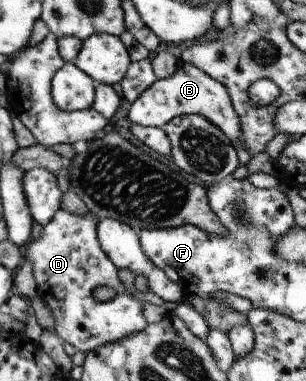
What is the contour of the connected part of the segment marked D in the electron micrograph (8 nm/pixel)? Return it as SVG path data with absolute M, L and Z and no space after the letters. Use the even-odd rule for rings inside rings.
M60 208L42 234L23 248L24 256L34 270L36 294L47 302L54 317L57 335L87 353L105 344L127 339L142 332L148 324L144 318L143 304L138 302L116 276L116 265L104 252L99 242L99 217L92 212L76 216ZM107 286L116 290L116 296L107 302L96 301L94 290Z

